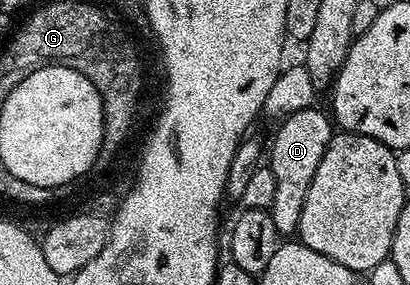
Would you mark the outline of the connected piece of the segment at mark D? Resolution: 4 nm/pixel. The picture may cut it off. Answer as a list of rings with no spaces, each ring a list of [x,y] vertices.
[[[311,106],[283,116],[279,120],[280,128],[272,139],[270,166],[274,173],[274,181],[278,181],[278,185],[270,212],[280,237],[292,237],[299,232],[302,205],[306,205],[306,193],[310,189],[310,181],[314,181],[314,173],[318,173],[318,165],[334,134],[333,120],[325,112],[324,116],[322,112],[316,110],[315,106]]]

